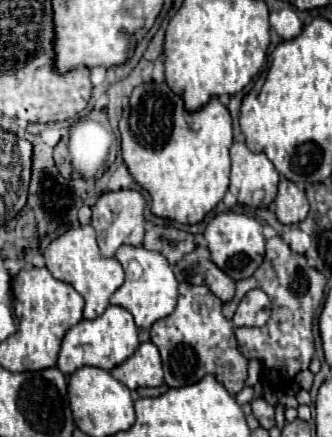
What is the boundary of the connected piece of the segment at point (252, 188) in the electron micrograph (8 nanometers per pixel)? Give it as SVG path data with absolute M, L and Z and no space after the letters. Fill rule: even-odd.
M243 142L231 146L231 162L229 192L237 196L237 202L249 208L269 208L279 186L279 174L273 162L265 154L253 154ZM257 190L263 190L259 206L253 204L253 194Z

